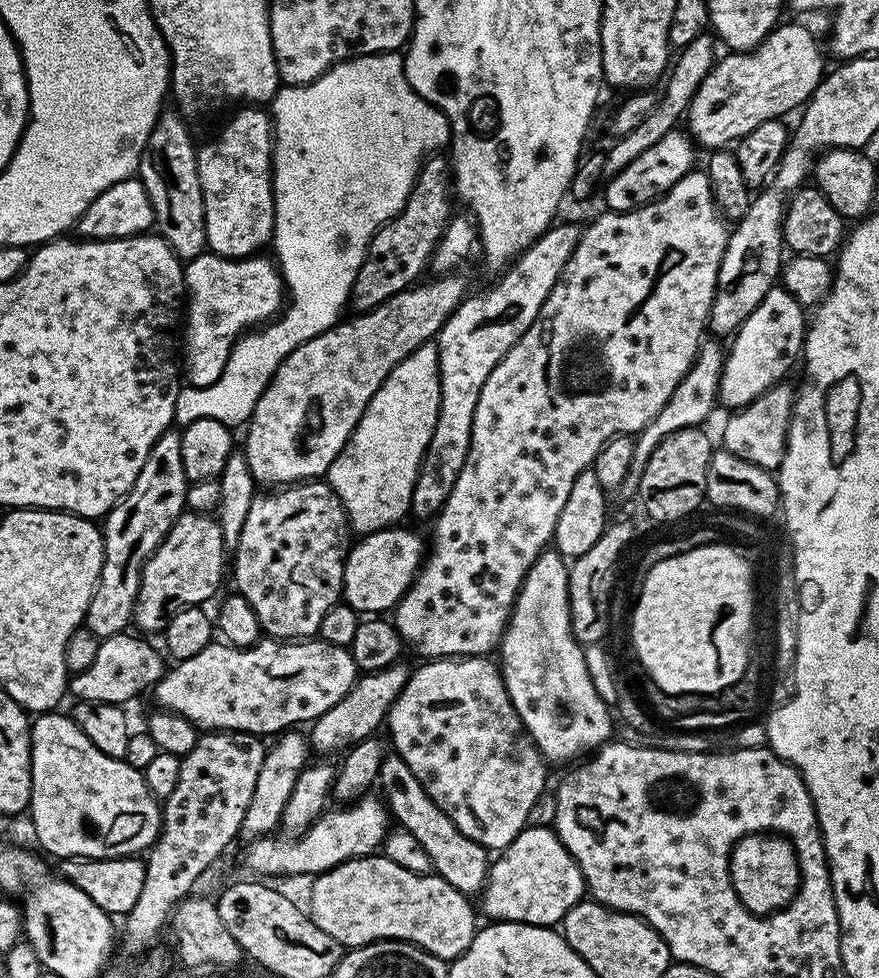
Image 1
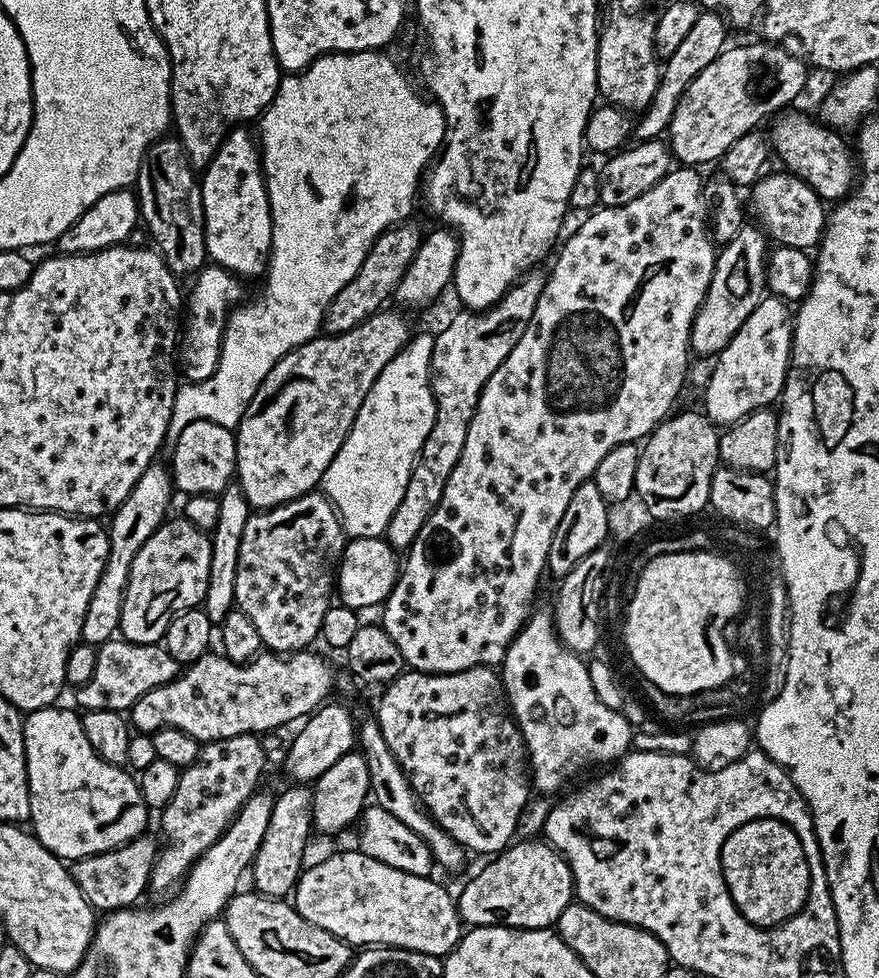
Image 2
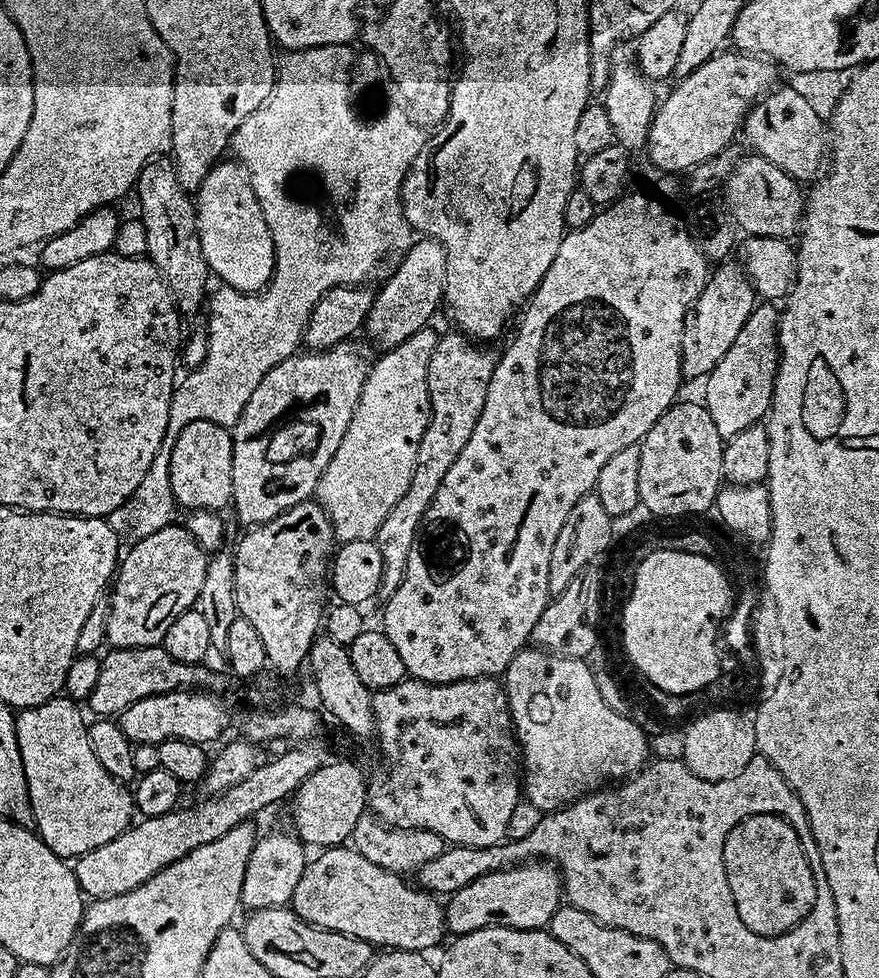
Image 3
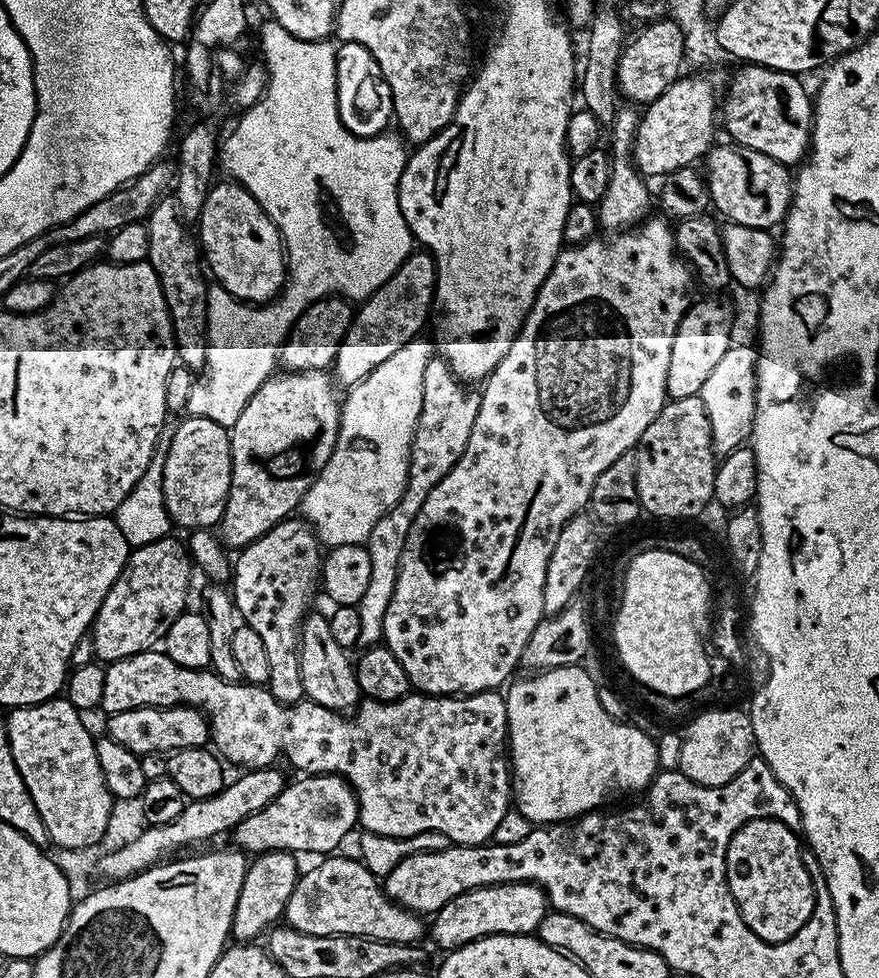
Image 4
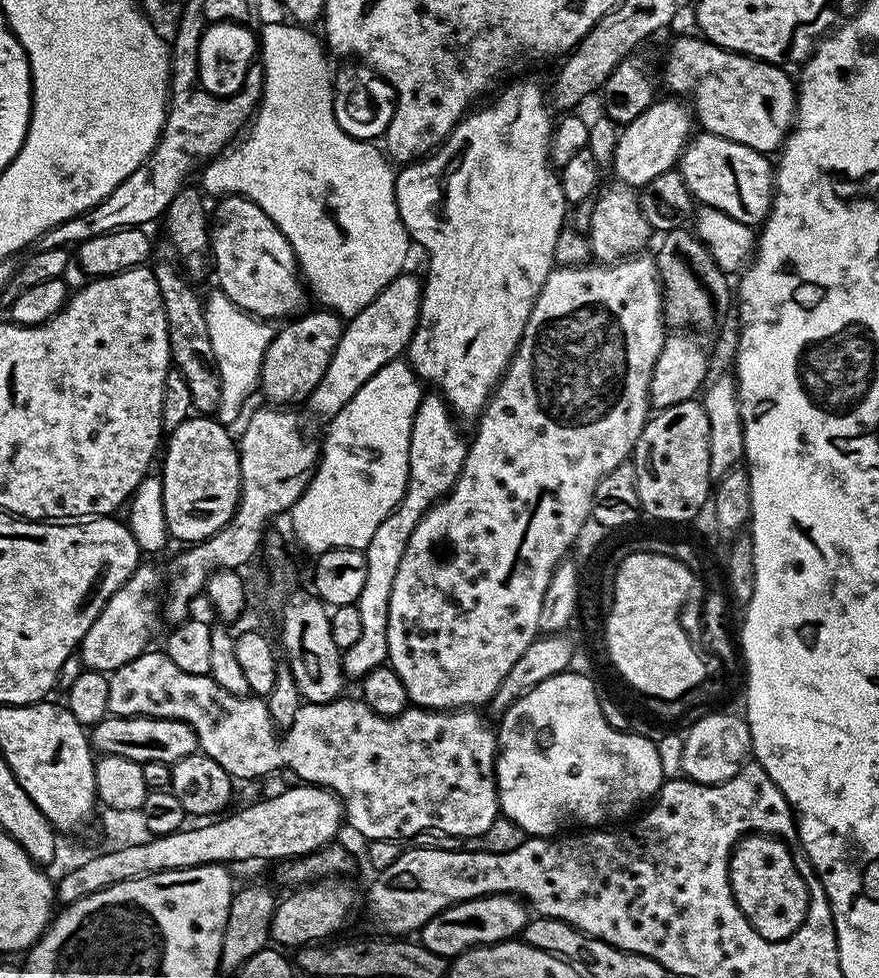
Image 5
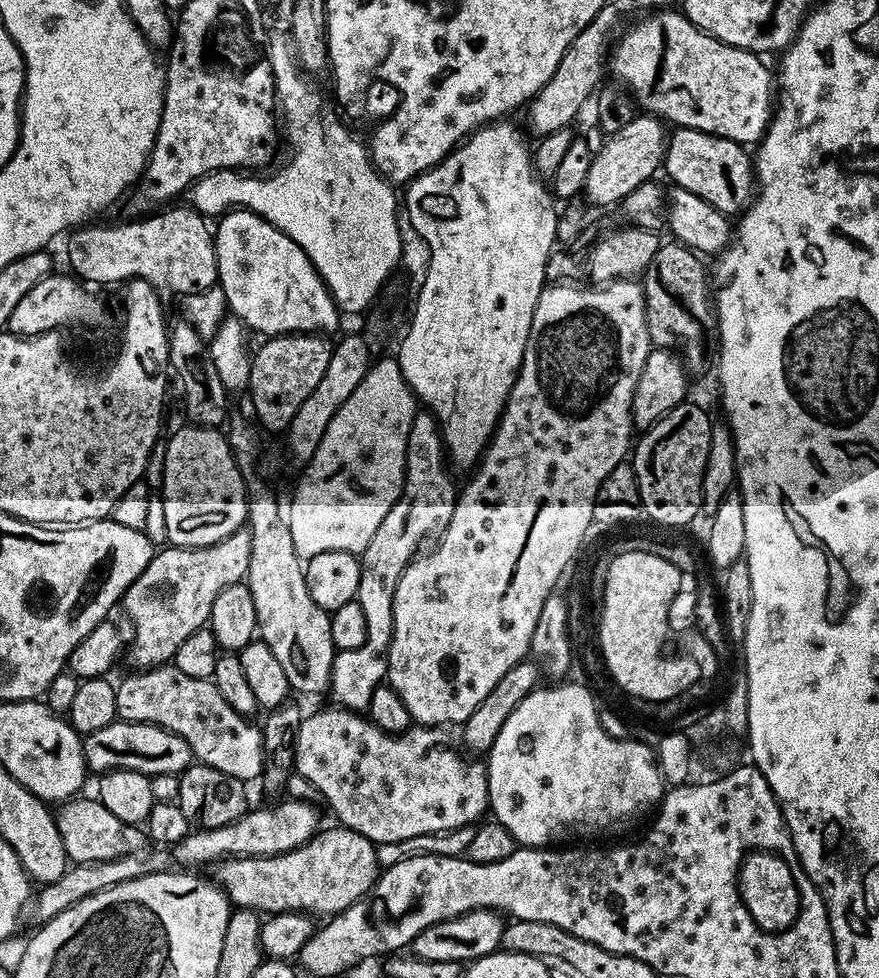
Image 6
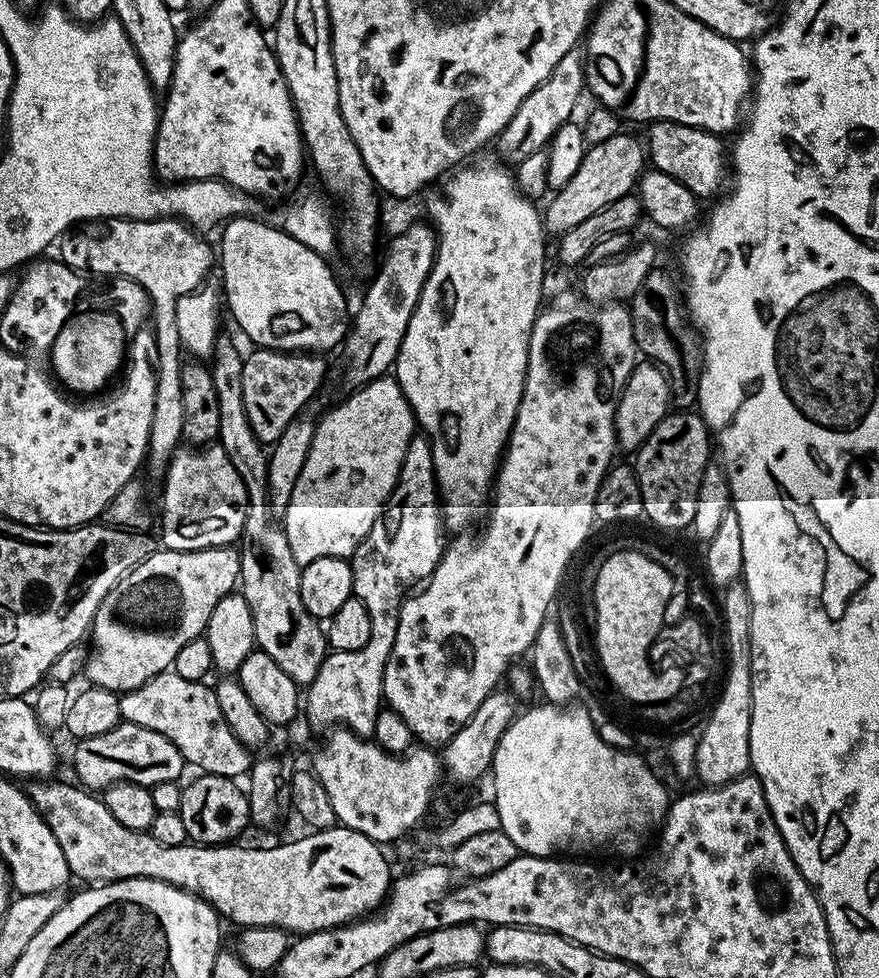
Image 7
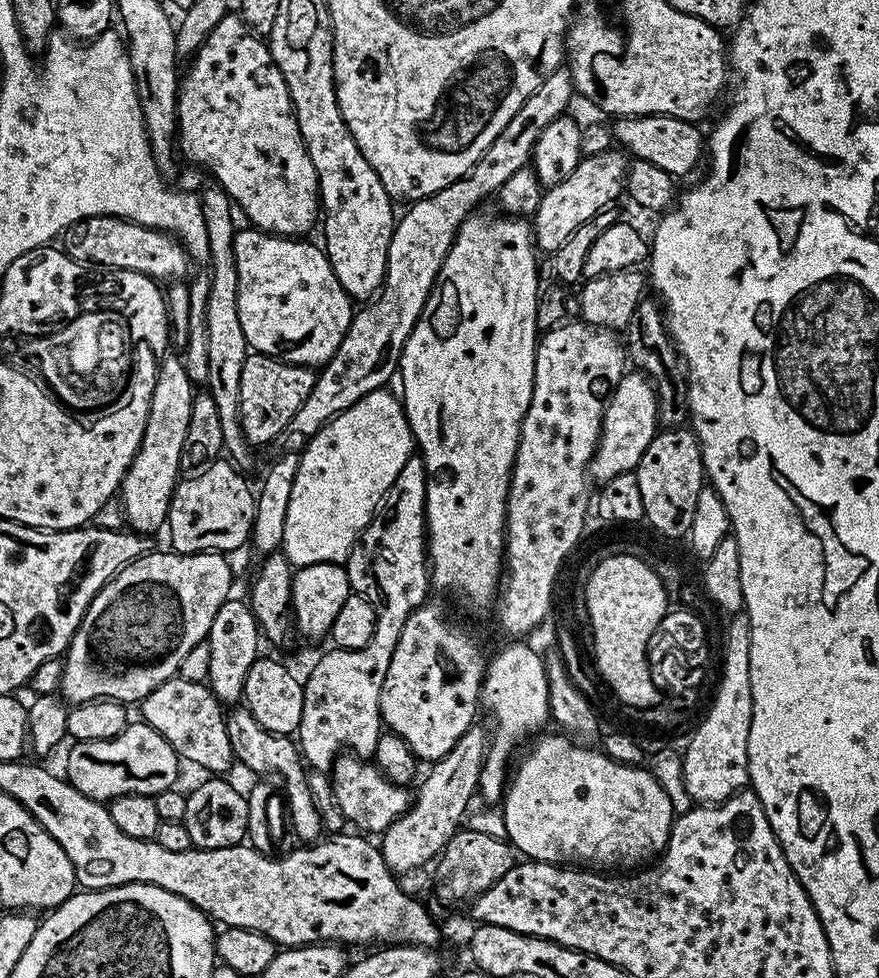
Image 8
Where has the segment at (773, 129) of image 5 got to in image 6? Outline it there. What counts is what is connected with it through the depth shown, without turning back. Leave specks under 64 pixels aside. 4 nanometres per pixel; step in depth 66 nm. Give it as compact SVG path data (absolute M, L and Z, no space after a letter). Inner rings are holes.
M656 10L641 15L639 19L624 37L621 35L611 45L606 61L607 71L611 75L613 72L621 80L617 81L630 90L639 107L669 125L672 123L672 126L702 130L706 134L732 140L735 144L759 145L774 111L774 76L768 73L767 66L760 61L763 59L755 52L747 52L745 48L735 48L716 40L691 24L680 10Z

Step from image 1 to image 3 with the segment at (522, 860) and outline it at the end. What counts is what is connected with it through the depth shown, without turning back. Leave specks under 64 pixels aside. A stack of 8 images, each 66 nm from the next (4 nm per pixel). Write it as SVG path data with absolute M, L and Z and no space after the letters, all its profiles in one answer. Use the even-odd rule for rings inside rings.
M525 862L519 866L491 872L462 886L447 897L444 926L453 937L465 936L483 928L543 929L548 919L562 904L562 888L551 867L540 862Z

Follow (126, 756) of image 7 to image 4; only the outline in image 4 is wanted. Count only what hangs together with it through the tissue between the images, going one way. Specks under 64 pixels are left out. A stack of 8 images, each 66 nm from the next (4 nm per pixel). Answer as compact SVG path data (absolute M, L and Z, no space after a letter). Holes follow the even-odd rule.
M179 704L173 708L135 708L111 713L107 717L106 735L114 738L114 742L122 742L126 750L135 756L146 754L171 754L187 748L203 748L209 743L208 719L196 708L187 708Z

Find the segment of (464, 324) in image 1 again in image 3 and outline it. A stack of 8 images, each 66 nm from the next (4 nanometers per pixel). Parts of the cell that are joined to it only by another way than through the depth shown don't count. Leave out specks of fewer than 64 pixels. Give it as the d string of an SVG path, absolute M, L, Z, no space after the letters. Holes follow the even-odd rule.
M457 332L441 335L430 354L430 362L426 366L428 425L422 434L422 442L418 442L412 481L406 494L402 494L390 514L386 514L374 537L378 554L382 556L379 595L384 598L392 596L394 590L398 590L406 574L406 558L410 558L410 546L414 546L416 529L419 528L426 510L432 505L438 486L442 486L446 470L454 466L454 458L462 454L466 442L470 442L470 434L474 434L474 426L486 402L488 383L496 369L498 352L492 348L479 348L468 341L471 339L467 335Z

